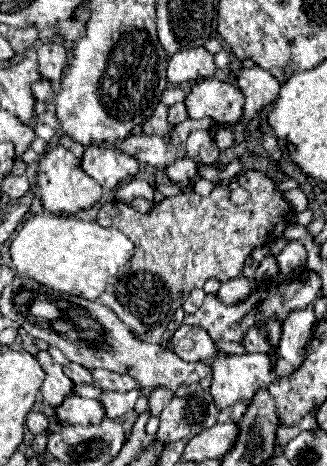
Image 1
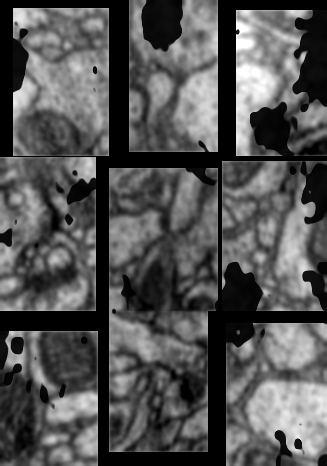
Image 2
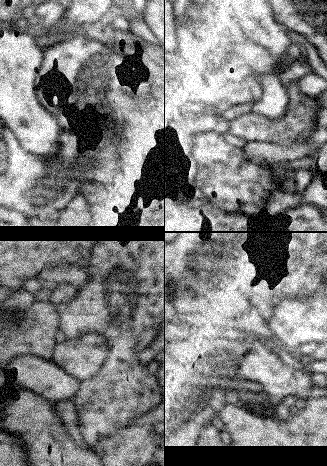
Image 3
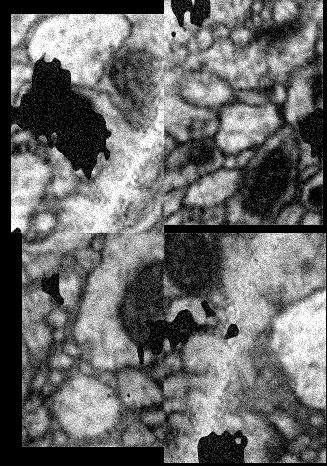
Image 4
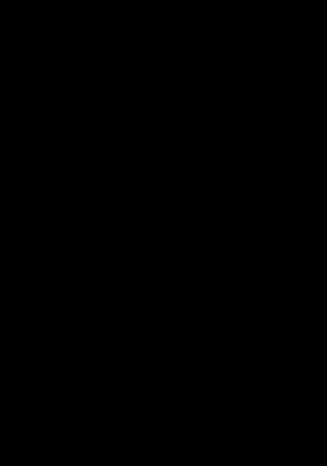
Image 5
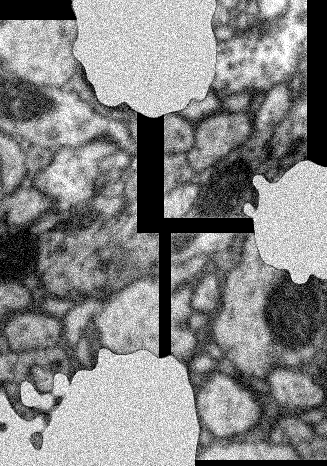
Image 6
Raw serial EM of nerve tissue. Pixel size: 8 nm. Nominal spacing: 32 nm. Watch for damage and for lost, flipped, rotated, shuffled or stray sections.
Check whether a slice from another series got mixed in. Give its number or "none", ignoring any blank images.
3

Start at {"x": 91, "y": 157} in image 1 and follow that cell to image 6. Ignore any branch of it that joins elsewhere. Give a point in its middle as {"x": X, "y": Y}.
{"x": 293, "y": 389}

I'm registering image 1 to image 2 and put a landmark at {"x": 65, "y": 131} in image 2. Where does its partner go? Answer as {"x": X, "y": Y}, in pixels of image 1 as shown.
{"x": 159, "y": 288}

